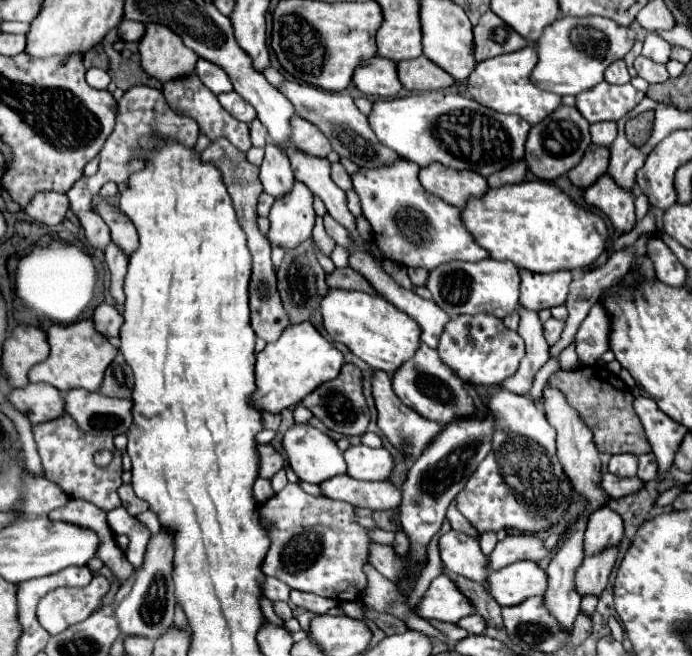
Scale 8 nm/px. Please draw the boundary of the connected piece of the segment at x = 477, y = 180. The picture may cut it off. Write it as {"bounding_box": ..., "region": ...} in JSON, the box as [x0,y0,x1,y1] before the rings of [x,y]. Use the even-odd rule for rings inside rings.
{"bounding_box":[420,165,488,207],"region":[[[426,165],[420,169],[420,183],[426,191],[438,195],[454,207],[462,207],[468,197],[482,197],[488,191],[488,183],[480,173],[456,171],[444,165]]]}

